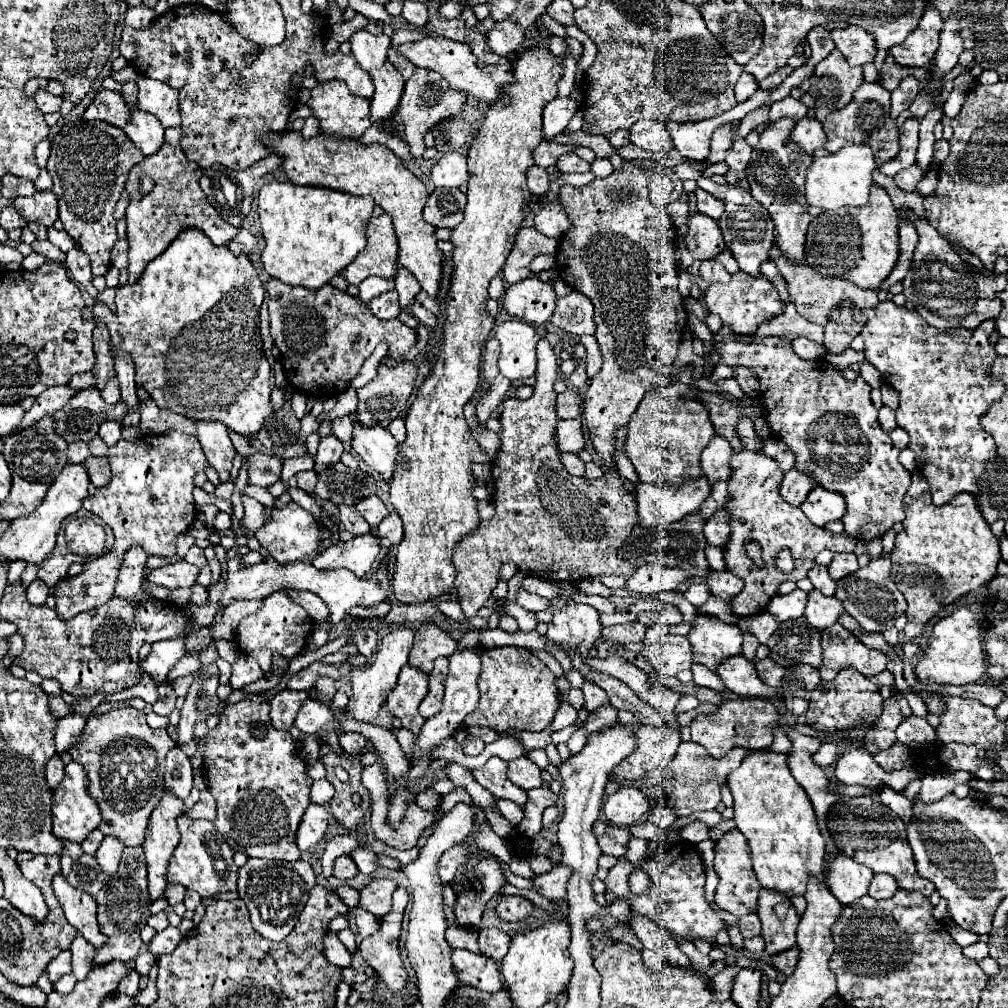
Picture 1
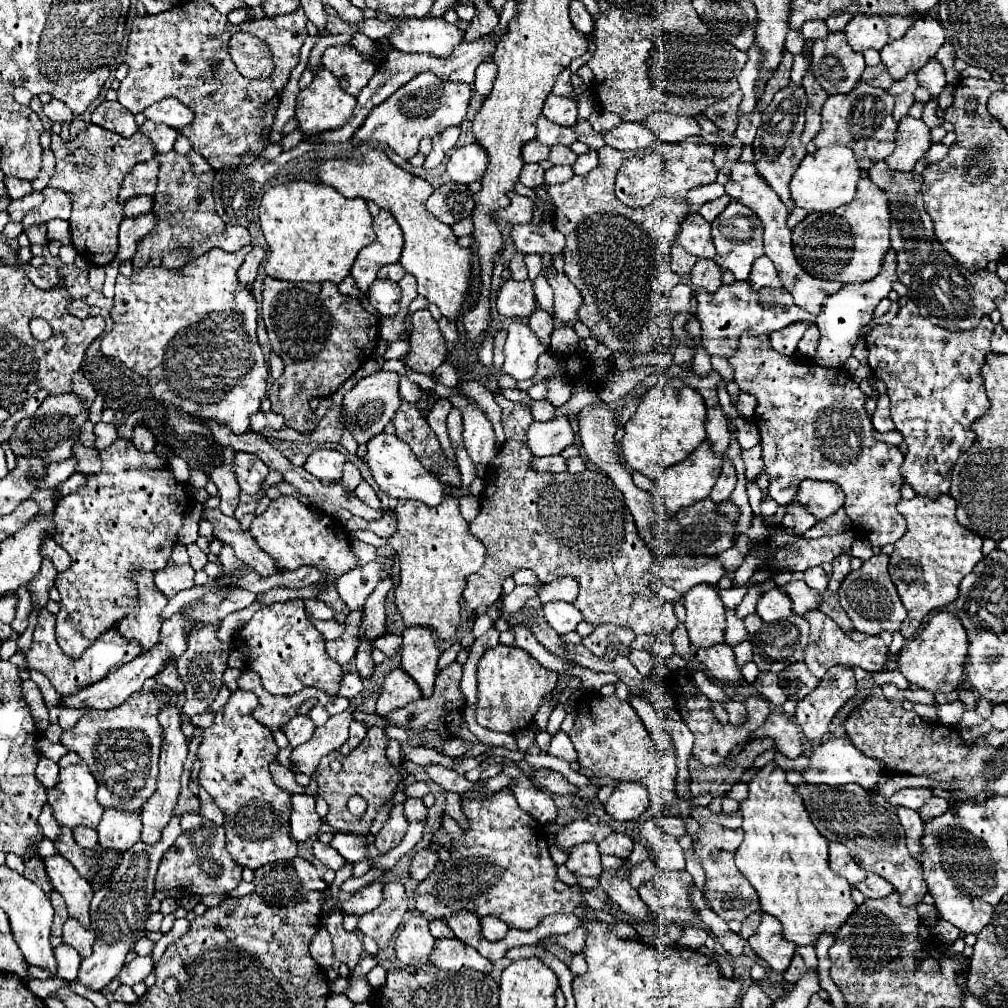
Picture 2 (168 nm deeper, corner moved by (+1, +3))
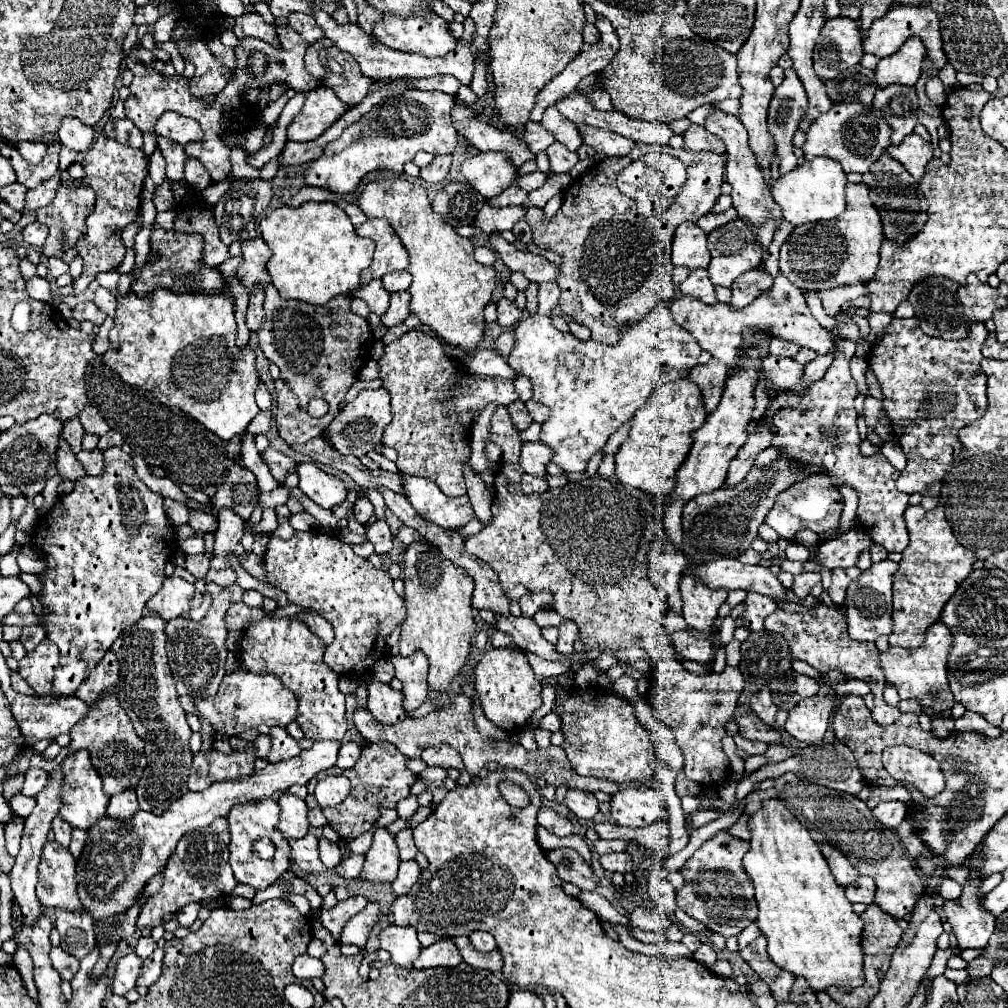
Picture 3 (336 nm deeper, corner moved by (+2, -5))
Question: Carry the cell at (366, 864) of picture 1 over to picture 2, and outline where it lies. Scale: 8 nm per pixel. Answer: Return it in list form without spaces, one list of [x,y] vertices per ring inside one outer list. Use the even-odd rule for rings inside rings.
[[[335,833],[331,847],[337,849],[349,863],[359,863],[367,857],[367,843],[357,837],[357,835],[349,835],[349,833]]]

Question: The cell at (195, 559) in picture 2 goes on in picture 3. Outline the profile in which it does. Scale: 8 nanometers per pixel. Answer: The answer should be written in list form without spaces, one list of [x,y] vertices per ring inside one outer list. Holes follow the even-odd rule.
[[[200,553],[200,555],[186,555],[186,565],[184,565],[196,579],[204,579],[208,569],[210,569],[210,559]]]

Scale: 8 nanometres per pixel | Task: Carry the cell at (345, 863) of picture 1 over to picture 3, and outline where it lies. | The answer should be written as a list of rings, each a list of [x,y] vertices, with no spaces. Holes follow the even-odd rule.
[[[308,833],[306,837],[302,839],[288,839],[288,845],[290,845],[290,859],[304,871],[312,871],[312,873],[318,873],[318,871],[326,871],[326,867],[322,865],[320,857],[318,857],[318,839]]]

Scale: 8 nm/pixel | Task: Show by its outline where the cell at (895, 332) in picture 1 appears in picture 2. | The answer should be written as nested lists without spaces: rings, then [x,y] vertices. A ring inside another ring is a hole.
[[[909,301],[895,319],[871,327],[865,335],[869,367],[887,385],[891,419],[909,447],[901,475],[917,495],[937,499],[949,493],[953,465],[975,443],[971,423],[989,409],[981,367],[991,353],[991,329],[993,323],[985,315],[975,329],[953,333],[919,315],[917,305]]]

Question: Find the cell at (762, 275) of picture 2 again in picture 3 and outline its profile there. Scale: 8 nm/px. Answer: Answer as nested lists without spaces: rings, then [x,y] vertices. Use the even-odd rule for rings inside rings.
[[[750,269],[750,271],[742,273],[732,285],[730,307],[742,309],[742,307],[750,305],[758,295],[768,291],[772,287],[772,283],[774,283],[774,279],[762,269]]]

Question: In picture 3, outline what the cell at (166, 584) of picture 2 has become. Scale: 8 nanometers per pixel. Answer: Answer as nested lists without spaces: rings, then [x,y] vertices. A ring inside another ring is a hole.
[[[168,577],[162,589],[146,603],[148,613],[156,613],[164,621],[172,621],[178,615],[190,611],[190,601],[194,597],[194,585],[180,579]]]

